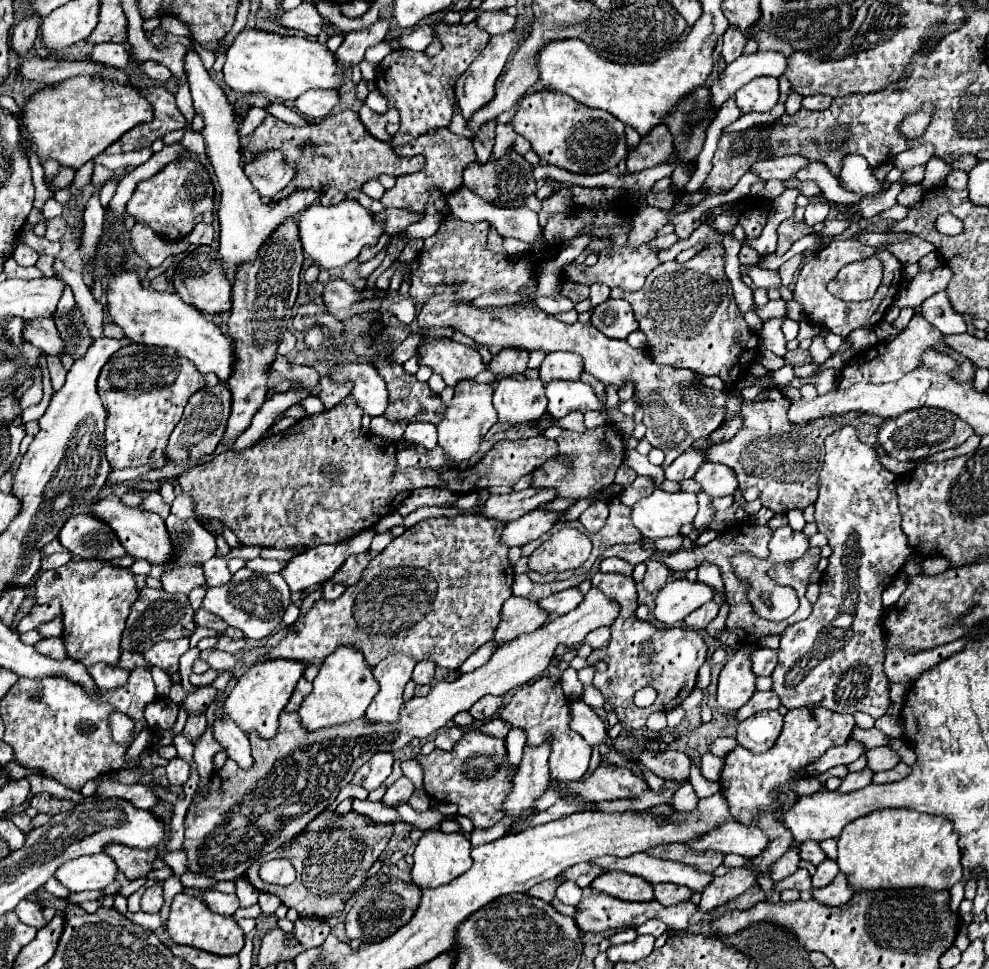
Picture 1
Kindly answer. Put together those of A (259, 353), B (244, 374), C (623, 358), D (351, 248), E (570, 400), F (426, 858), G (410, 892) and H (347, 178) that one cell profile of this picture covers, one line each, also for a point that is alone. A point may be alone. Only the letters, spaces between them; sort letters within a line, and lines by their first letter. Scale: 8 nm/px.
A B
C
D
E
F
G
H

